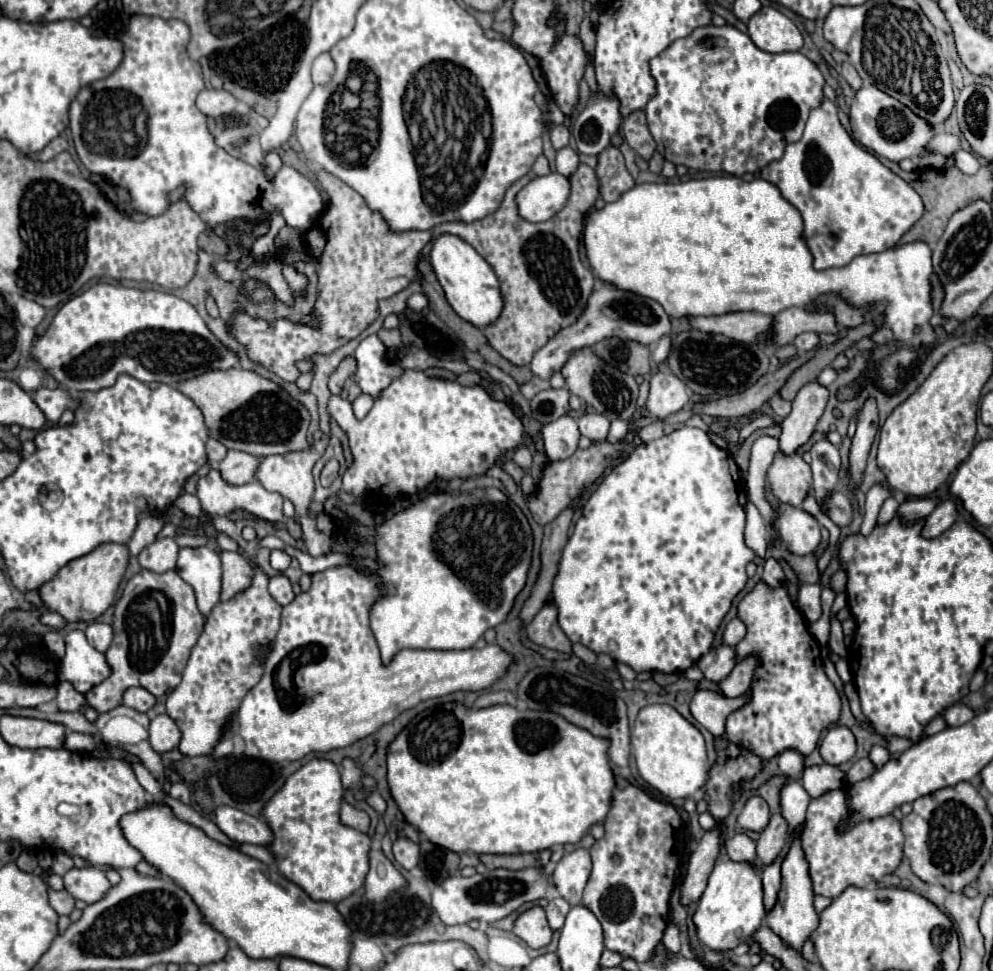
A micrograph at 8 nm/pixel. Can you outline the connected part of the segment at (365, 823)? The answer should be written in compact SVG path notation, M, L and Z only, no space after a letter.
M342 803L342 807L340 807L340 823L342 823L342 825L348 825L348 827L354 827L354 829L358 829L358 831L362 831L362 833L366 833L368 827L370 827L368 815L366 815L364 811L354 809L354 807L348 805L348 803Z

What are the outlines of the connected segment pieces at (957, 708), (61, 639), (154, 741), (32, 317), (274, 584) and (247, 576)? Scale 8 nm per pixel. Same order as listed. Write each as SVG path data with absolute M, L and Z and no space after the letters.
M952 705L944 711L944 721L948 727L960 727L964 723L968 723L974 717L974 711L968 709L966 705Z
M50 631L44 635L44 643L54 657L60 659L65 655L65 637L63 634Z
M166 713L152 719L148 733L150 733L148 741L150 741L152 749L160 755L176 749L180 743L180 729L176 727L176 723Z
M20 297L20 299L18 299L18 305L16 305L16 313L18 313L18 319L20 319L22 325L34 329L34 327L38 327L40 321L44 319L46 309L44 309L42 305L30 301L30 299Z
M284 575L272 577L270 583L268 583L268 591L270 591L270 595L272 595L280 605L288 605L288 603L292 603L292 599L294 599L292 585L290 585L290 581L288 581Z
M222 551L220 553L222 559L222 591L220 591L220 601L228 601L232 599L236 593L244 591L250 581L252 581L252 567L250 563L232 551Z

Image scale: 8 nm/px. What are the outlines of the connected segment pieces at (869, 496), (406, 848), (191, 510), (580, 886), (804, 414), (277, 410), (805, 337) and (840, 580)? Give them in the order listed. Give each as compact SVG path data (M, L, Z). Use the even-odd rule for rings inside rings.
M880 483L874 485L866 494L865 513L860 529L862 535L867 536L873 531L880 508L888 497L890 492Z
M396 839L394 841L394 859L404 867L404 869L414 869L418 865L418 845L412 843L410 839Z
M185 491L175 500L174 506L189 516L198 517L201 514L199 499Z
M576 849L572 853L566 853L556 871L552 873L552 881L562 897L566 897L570 903L582 901L582 891L586 887L586 881L590 877L592 859L588 849Z
M816 381L804 385L792 401L790 415L782 421L780 451L782 455L794 455L812 437L816 423L820 421L828 401L828 391Z
M240 367L228 371L210 371L202 377L182 381L178 389L200 407L210 437L224 443L226 449L238 449L260 457L308 449L308 427L312 421L308 409L304 415L300 415L302 403L284 389L280 403L280 385L258 375L256 371L246 371Z
M800 333L796 339L794 339L794 345L798 349L798 353L808 353L812 351L814 347L820 345L820 337L816 333Z
M839 570L830 579L829 587L832 588L837 594L845 591L847 582L846 573L843 570Z

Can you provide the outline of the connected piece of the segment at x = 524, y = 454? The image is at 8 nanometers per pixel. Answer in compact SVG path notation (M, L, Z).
M518 447L516 451L514 451L514 455L512 455L512 461L516 463L516 465L520 465L522 469L528 469L530 467L530 463L532 463L532 453L530 453L530 449L528 447Z

